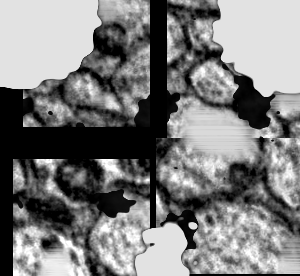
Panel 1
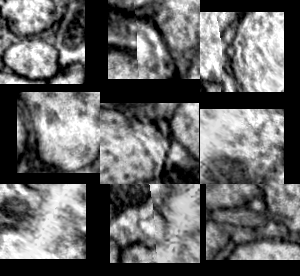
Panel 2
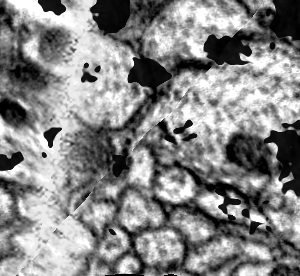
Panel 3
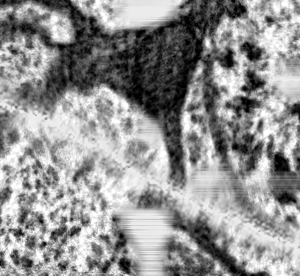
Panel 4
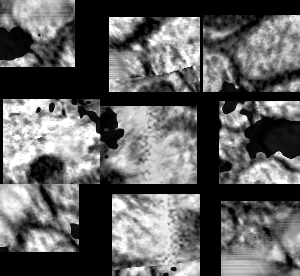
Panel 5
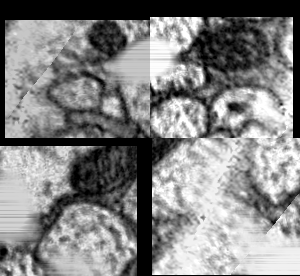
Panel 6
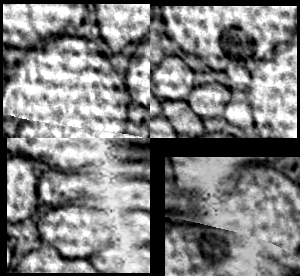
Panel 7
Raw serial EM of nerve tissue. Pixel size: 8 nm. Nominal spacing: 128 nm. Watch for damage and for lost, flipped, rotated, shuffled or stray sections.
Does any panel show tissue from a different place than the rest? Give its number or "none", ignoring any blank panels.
4

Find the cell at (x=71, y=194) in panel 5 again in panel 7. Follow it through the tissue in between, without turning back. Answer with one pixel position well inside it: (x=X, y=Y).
(x=173, y=78)

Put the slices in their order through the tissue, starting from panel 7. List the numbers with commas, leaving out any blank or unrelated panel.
7, 6, 3, 1, 5, 2

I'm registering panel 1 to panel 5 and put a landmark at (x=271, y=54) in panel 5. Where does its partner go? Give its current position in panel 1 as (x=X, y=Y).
(x=196, y=178)

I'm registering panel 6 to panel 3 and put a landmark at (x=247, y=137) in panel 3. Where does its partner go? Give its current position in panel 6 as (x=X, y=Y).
(x=110, y=27)

